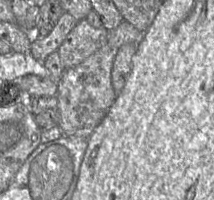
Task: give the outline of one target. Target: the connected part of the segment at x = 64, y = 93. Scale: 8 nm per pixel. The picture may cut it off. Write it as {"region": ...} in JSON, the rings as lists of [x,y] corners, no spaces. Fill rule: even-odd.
{"region":[[[106,44],[79,65],[65,69],[57,80],[59,127],[63,135],[88,138],[103,120],[116,98],[111,75],[115,55],[116,51]]]}

